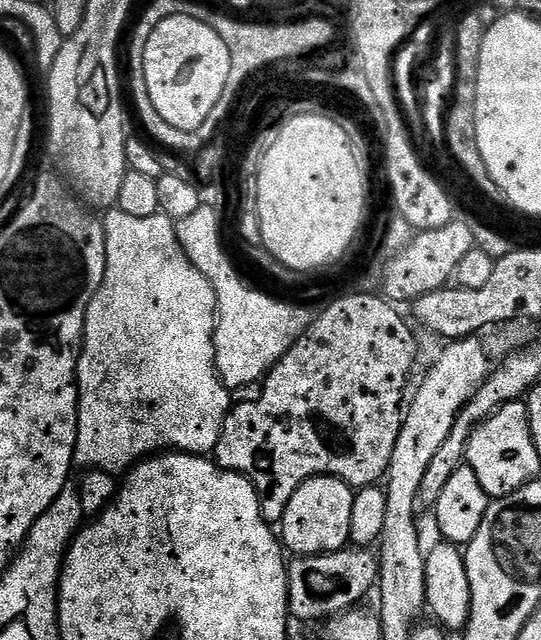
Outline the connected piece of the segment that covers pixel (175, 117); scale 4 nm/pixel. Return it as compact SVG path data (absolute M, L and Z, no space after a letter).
M175 16L166 18L166 22L154 26L154 34L146 42L144 51L144 85L150 94L150 102L154 102L154 110L174 126L174 130L183 132L199 132L206 118L212 116L214 106L222 98L226 90L226 82L230 78L230 50L226 42L206 22L198 22L198 18Z

